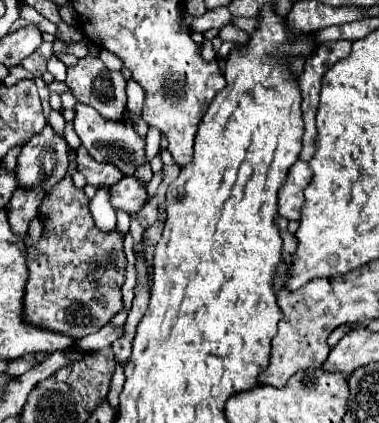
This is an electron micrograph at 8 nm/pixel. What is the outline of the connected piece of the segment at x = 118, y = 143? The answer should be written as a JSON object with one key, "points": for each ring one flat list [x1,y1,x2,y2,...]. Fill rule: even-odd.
{"points":[[76,104,76,118,74,118,74,128,76,134,82,140,82,146,88,150,88,154,96,160,96,162,108,162,112,166,116,166,124,176,132,176,136,172,138,166,146,164,146,142,142,136,136,134,134,126,130,120,124,122,114,122,114,120,104,120,94,108,86,106,86,104],[128,152,130,154,130,162,122,160,122,154]]}

